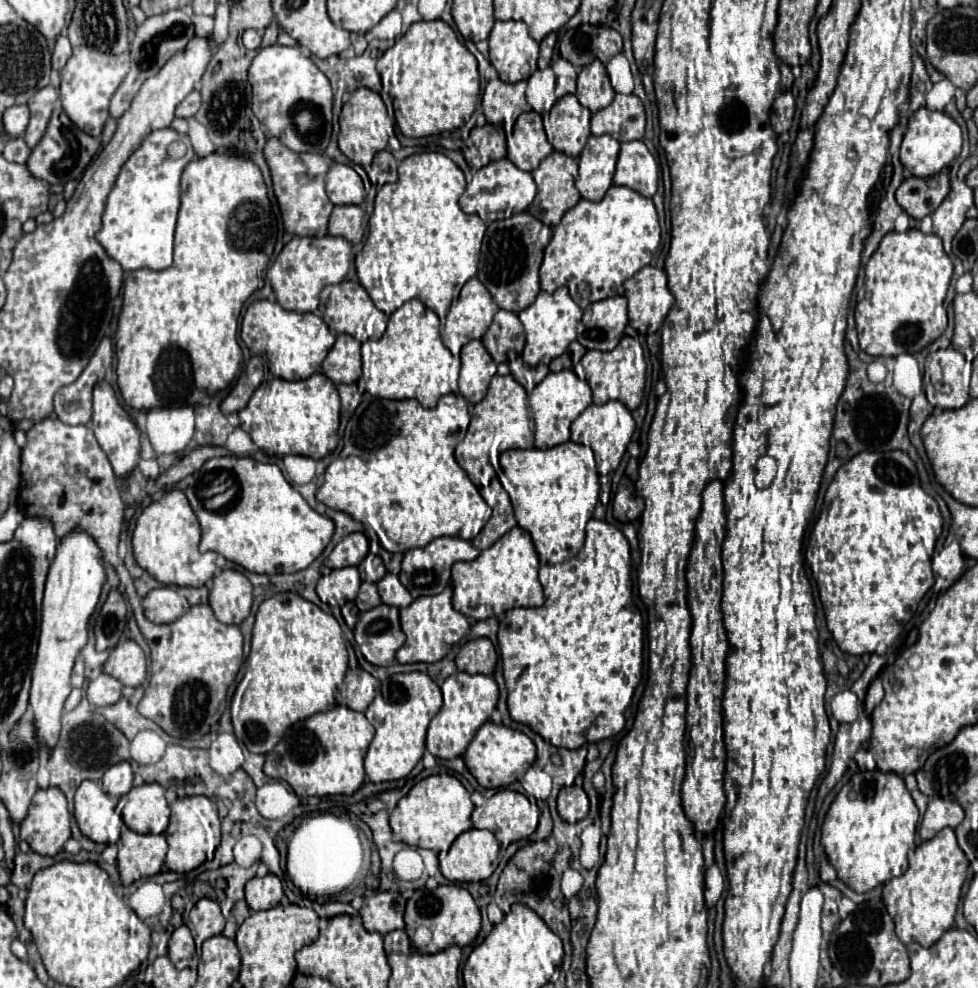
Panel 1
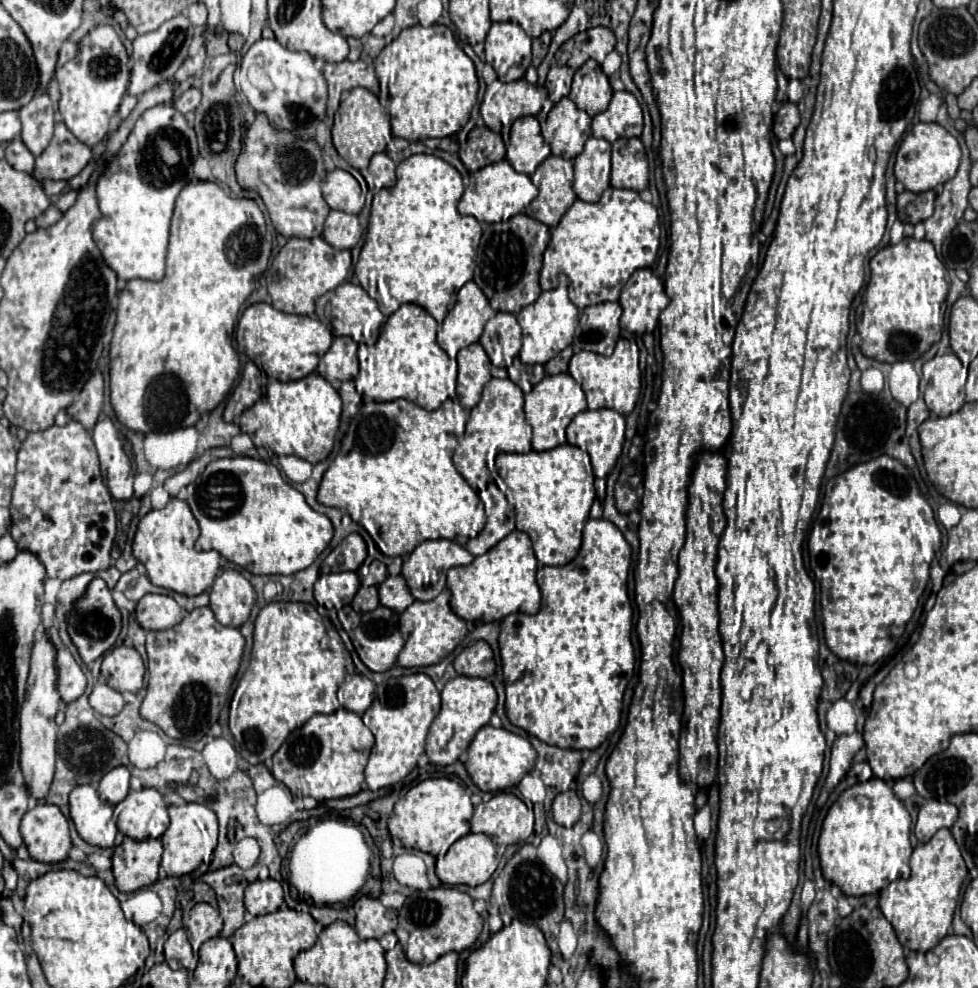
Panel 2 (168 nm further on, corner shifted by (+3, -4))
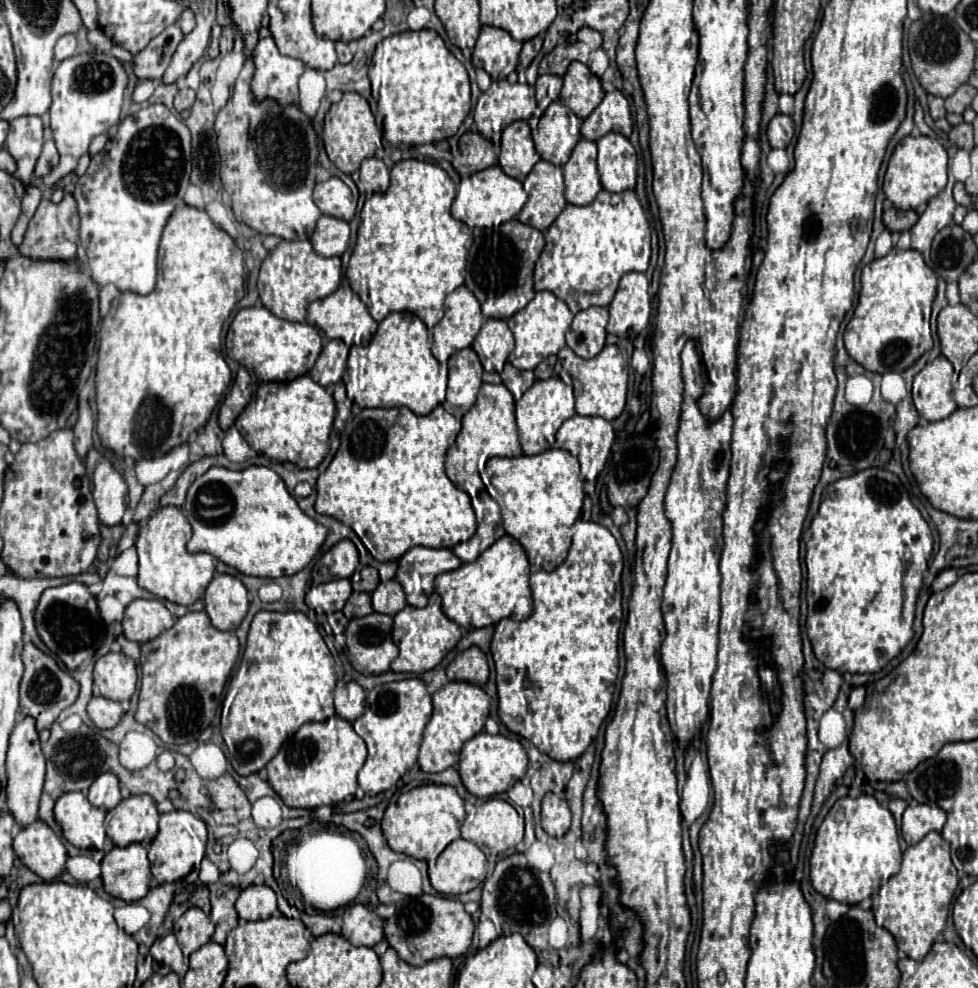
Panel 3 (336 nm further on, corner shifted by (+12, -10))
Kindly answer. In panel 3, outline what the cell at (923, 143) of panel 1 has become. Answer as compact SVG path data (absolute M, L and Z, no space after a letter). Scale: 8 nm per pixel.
M907 136L893 152L889 164L887 164L887 172L885 172L885 180L883 180L883 192L885 196L901 210L915 210L921 204L929 202L935 194L939 194L943 190L943 186L947 184L947 150L933 138L929 136Z

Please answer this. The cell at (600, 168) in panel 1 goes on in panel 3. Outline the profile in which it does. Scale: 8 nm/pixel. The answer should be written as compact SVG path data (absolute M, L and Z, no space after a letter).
M581 138L563 166L565 198L569 204L585 206L601 192L601 180L597 172L597 146L591 140Z

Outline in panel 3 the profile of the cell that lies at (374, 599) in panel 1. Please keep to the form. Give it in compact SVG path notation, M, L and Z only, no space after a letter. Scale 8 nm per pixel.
M353 592L351 598L347 600L345 608L343 608L343 614L351 620L351 618L361 618L361 616L367 616L373 612L373 606L371 606L371 594L359 594L359 592Z

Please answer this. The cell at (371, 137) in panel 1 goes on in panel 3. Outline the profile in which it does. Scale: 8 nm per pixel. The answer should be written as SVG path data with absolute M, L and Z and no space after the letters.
M345 92L341 102L331 104L325 114L325 134L323 134L325 150L329 160L345 174L353 174L359 170L365 158L371 158L383 145L382 130L377 126L374 115L367 100L357 92Z

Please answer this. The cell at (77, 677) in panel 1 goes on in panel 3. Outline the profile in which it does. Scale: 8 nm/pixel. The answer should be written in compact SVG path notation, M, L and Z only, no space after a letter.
M25 638L25 648L23 648L23 664L25 664L25 674L21 682L21 714L31 714L37 720L39 730L49 728L55 718L69 708L77 696L79 696L79 682L65 670L59 668L59 664L45 652L41 652L29 638Z

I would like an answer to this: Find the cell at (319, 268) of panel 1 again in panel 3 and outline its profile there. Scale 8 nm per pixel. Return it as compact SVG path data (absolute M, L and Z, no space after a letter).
M283 240L269 256L263 260L257 280L257 290L263 306L273 312L277 318L291 320L291 322L305 322L307 306L319 298L333 294L339 287L342 279L341 258L325 258L319 256L311 242L305 240Z

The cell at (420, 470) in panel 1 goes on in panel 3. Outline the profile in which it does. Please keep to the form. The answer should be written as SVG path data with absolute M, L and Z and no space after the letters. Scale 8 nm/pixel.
M439 405L433 410L433 412L427 414L427 416L417 416L413 414L409 408L365 408L361 410L355 418L351 418L347 424L345 424L345 430L341 432L341 446L333 458L333 462L329 464L329 468L319 476L317 480L317 502L315 502L315 510L319 514L327 514L327 516L333 516L337 518L339 522L347 524L349 528L355 530L355 534L361 538L363 546L371 552L371 556L379 562L389 562L389 560L399 560L409 548L413 546L429 546L429 548L455 548L459 542L465 542L469 540L475 530L477 530L477 518L475 518L475 512L469 500L469 494L459 490L445 474L445 454L449 447L455 442L457 435L461 430L461 421L455 418L452 414L443 410L443 406Z

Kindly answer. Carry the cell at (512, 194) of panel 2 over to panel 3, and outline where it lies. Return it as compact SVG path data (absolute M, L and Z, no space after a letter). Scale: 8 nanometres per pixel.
M499 166L485 168L481 172L471 174L469 178L463 178L457 190L457 196L451 206L453 218L465 222L469 228L489 228L498 227L499 225L517 218L521 212L523 204L527 202L527 192L523 190L523 184L507 174Z

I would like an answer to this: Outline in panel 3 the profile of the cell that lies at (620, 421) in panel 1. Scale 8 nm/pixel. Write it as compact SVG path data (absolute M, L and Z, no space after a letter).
M571 416L557 432L555 448L569 450L569 442L577 442L571 450L581 462L581 474L585 480L595 482L599 472L605 468L613 446L613 426L605 418L597 416Z

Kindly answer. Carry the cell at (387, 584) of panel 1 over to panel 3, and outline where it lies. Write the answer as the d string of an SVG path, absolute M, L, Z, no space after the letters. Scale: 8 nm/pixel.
M397 580L381 582L371 596L373 596L373 610L387 616L395 616L407 604L405 592Z

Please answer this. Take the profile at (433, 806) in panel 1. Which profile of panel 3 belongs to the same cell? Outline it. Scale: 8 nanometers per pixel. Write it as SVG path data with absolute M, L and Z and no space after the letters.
M423 784L399 796L397 802L389 804L383 816L383 834L387 844L395 852L403 852L417 860L437 860L437 856L461 836L461 824L465 818L463 798L453 786Z

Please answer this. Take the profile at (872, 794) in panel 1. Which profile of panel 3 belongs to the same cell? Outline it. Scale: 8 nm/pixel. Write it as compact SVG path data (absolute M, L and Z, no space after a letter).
M869 794L839 798L817 830L809 864L810 882L825 898L843 904L859 904L871 898L901 866L899 834L893 814Z

